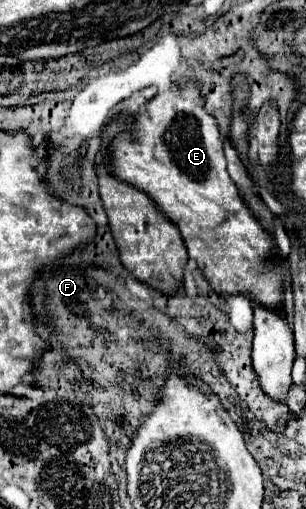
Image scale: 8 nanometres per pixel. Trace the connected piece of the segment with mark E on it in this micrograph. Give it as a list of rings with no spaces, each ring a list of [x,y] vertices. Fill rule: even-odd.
[[[187,79],[175,89],[157,93],[145,111],[135,115],[133,133],[123,133],[111,143],[111,169],[119,179],[147,191],[179,227],[189,257],[197,261],[217,293],[245,291],[263,303],[283,303],[289,271],[283,263],[277,269],[263,267],[263,259],[279,251],[267,231],[255,223],[227,173],[219,125],[203,109],[199,81]]]

